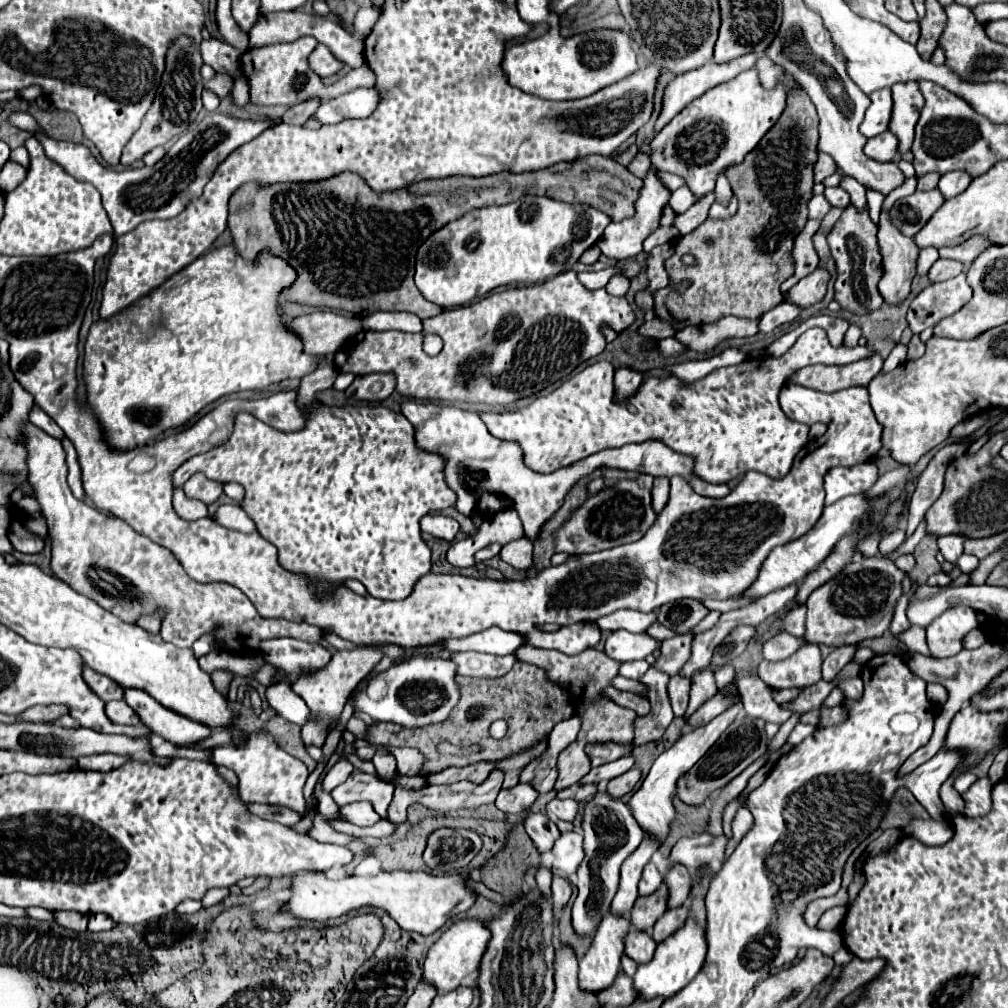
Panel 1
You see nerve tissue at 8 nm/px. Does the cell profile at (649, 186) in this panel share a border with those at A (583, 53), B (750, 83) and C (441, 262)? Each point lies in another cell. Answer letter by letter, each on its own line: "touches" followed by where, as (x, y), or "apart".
A: apart
B: touches (655, 167)
C: touches (603, 231)

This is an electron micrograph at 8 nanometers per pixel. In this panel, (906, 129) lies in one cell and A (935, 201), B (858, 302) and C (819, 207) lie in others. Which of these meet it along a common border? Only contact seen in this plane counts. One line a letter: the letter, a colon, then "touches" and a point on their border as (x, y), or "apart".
A: apart
B: apart
C: apart

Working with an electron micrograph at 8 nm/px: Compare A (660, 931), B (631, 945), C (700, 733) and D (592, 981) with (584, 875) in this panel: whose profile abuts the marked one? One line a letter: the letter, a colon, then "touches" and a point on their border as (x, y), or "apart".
A: apart
B: apart
C: touches (635, 819)
D: touches (599, 924)

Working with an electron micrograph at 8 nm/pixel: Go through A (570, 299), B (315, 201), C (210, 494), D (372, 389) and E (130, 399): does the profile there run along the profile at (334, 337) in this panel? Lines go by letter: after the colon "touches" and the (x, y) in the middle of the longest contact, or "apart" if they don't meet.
A: touches (345, 340)
B: touches (341, 311)
C: apart
D: apart
E: touches (301, 339)

